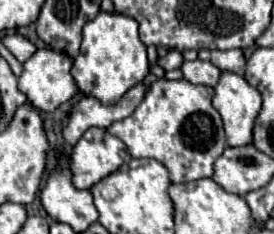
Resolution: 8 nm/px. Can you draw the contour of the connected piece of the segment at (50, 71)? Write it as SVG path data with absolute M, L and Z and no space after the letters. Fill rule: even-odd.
M50 48L44 50L36 50L24 64L22 64L22 74L18 78L18 88L20 92L26 94L28 102L38 108L40 112L52 112L56 110L60 104L68 102L70 98L74 98L80 90L70 74L72 68L72 58L64 52L56 52Z

